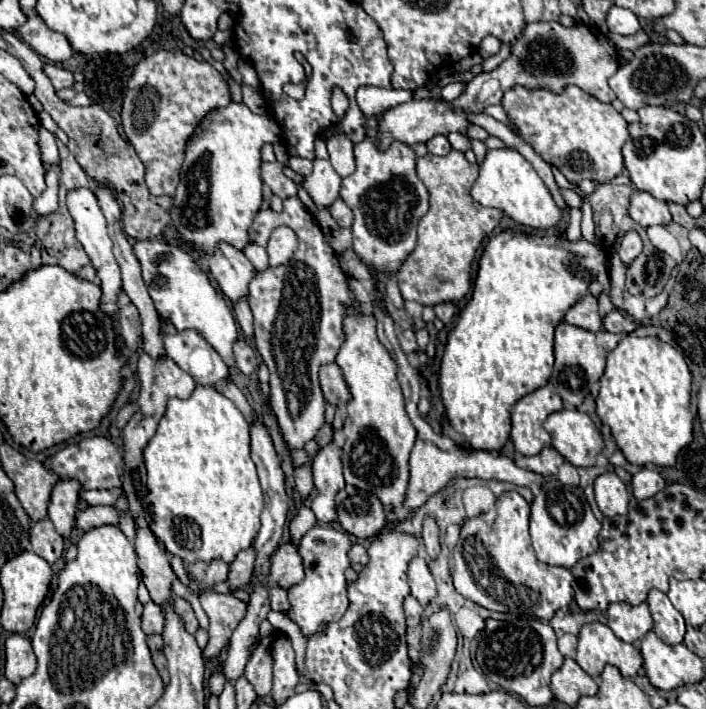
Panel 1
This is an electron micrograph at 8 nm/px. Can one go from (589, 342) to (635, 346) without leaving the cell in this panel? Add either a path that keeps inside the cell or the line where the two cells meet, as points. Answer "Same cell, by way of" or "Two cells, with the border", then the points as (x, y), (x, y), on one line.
Two cells, with the border (597, 387), (599, 384), (599, 380), (604, 374), (607, 356), (610, 354), (610, 351), (613, 351), (618, 346), (618, 343), (622, 340), (623, 336)

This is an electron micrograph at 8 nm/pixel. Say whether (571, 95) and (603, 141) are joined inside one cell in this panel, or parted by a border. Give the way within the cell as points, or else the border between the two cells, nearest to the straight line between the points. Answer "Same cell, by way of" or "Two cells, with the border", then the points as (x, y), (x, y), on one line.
Same cell, by way of (602, 140)

